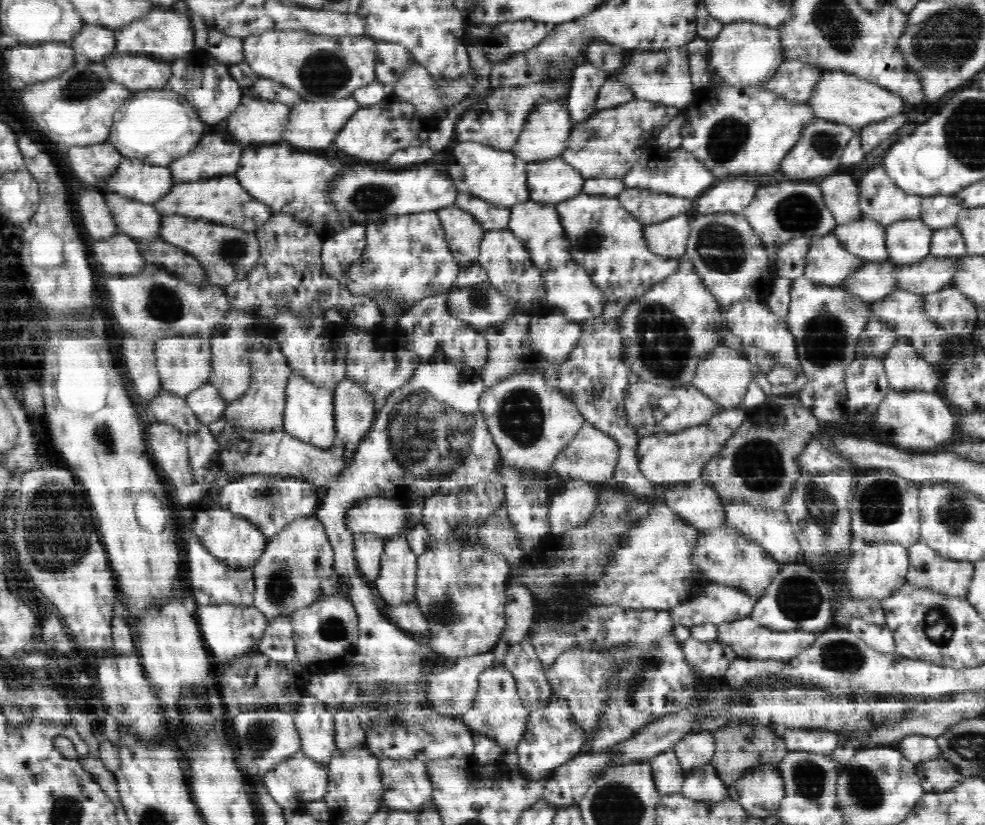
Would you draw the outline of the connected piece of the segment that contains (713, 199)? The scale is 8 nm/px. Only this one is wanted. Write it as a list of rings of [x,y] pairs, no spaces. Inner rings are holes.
[[[730,178],[730,180],[724,180],[720,182],[718,186],[709,188],[708,192],[704,193],[704,196],[698,198],[698,215],[700,214],[714,214],[714,213],[742,213],[742,209],[748,206],[755,197],[756,184],[746,180],[746,178]]]

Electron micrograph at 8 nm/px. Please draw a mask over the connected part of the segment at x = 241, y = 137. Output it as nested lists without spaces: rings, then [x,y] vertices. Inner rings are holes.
[[[244,94],[237,110],[226,120],[228,122],[227,133],[234,141],[242,142],[244,147],[278,142],[287,132],[290,114],[291,107],[286,103],[274,102],[270,99],[256,99]]]

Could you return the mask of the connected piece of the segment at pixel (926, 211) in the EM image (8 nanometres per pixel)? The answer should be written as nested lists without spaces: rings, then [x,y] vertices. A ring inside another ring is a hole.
[[[946,194],[924,196],[921,200],[920,218],[932,230],[940,230],[955,226],[962,209],[956,196]]]

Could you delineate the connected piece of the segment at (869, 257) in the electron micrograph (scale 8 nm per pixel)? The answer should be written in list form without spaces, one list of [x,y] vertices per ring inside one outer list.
[[[860,215],[833,230],[841,245],[850,254],[860,255],[866,263],[884,262],[888,260],[889,253],[885,245],[885,228],[881,223]]]

